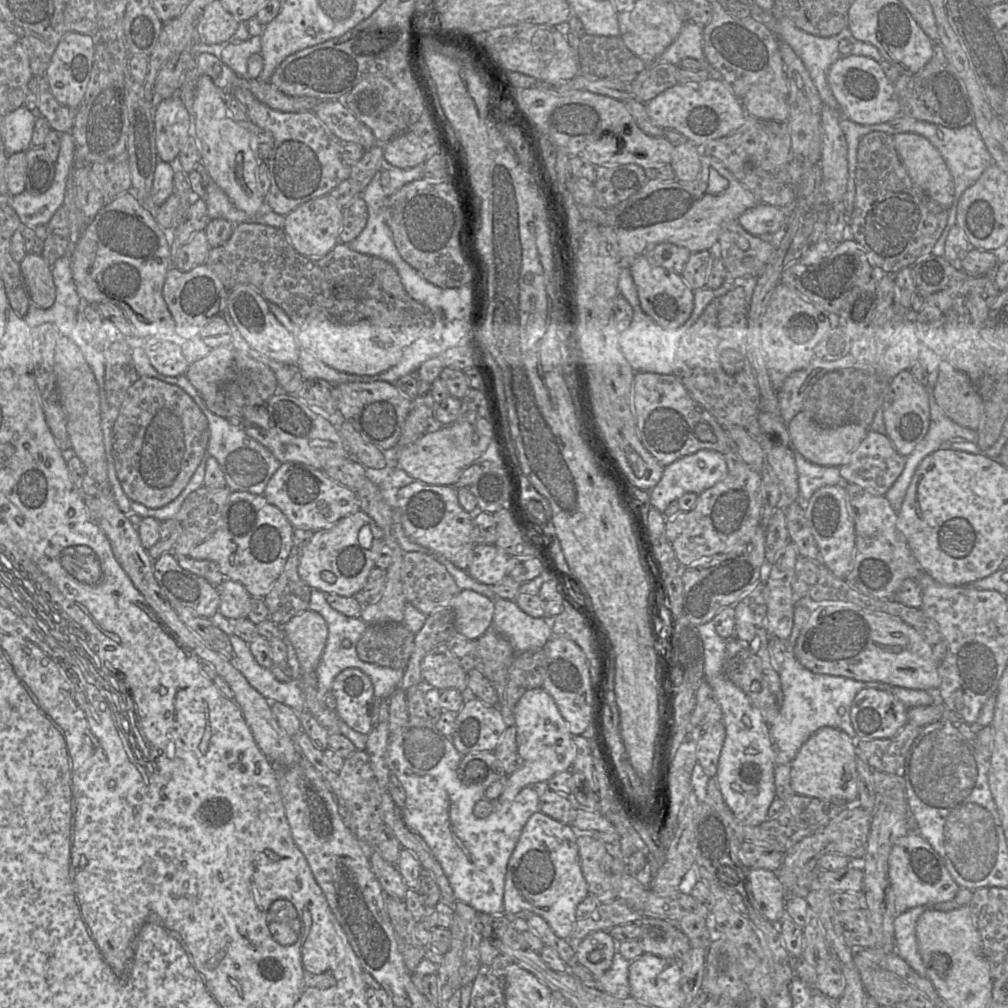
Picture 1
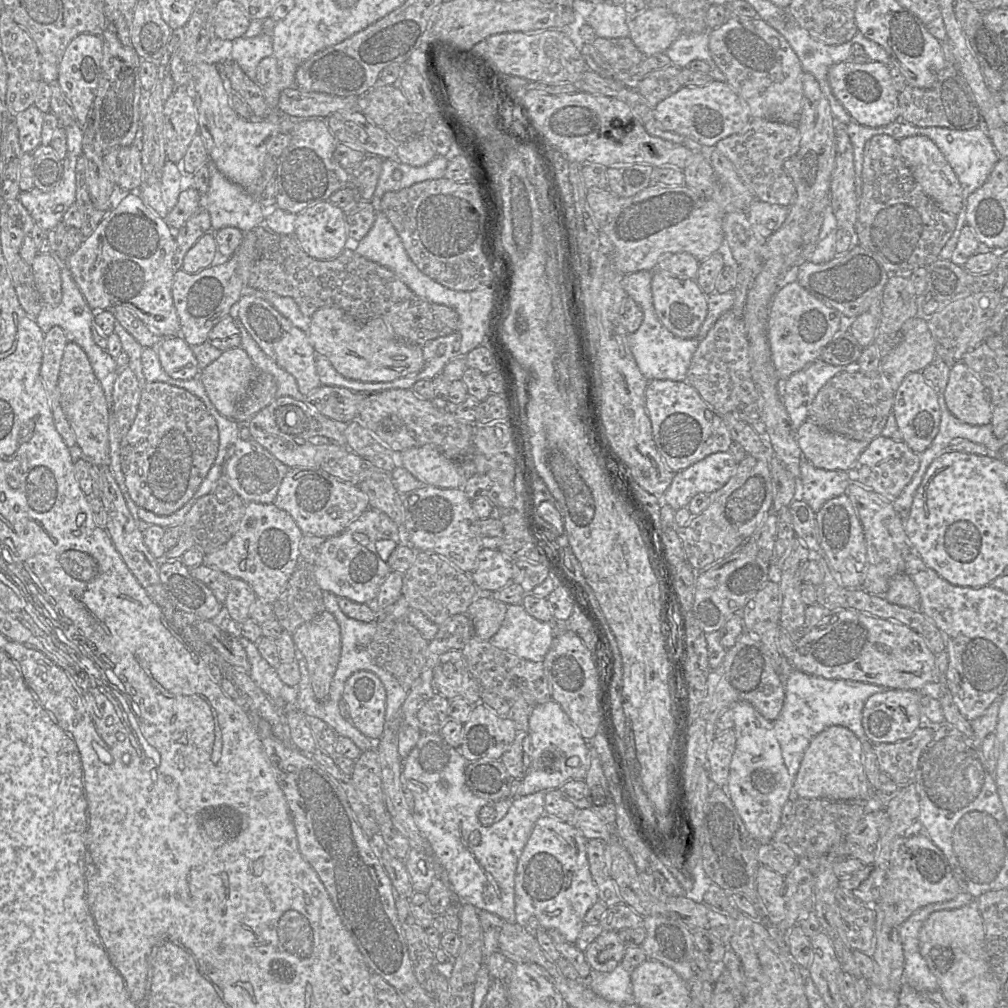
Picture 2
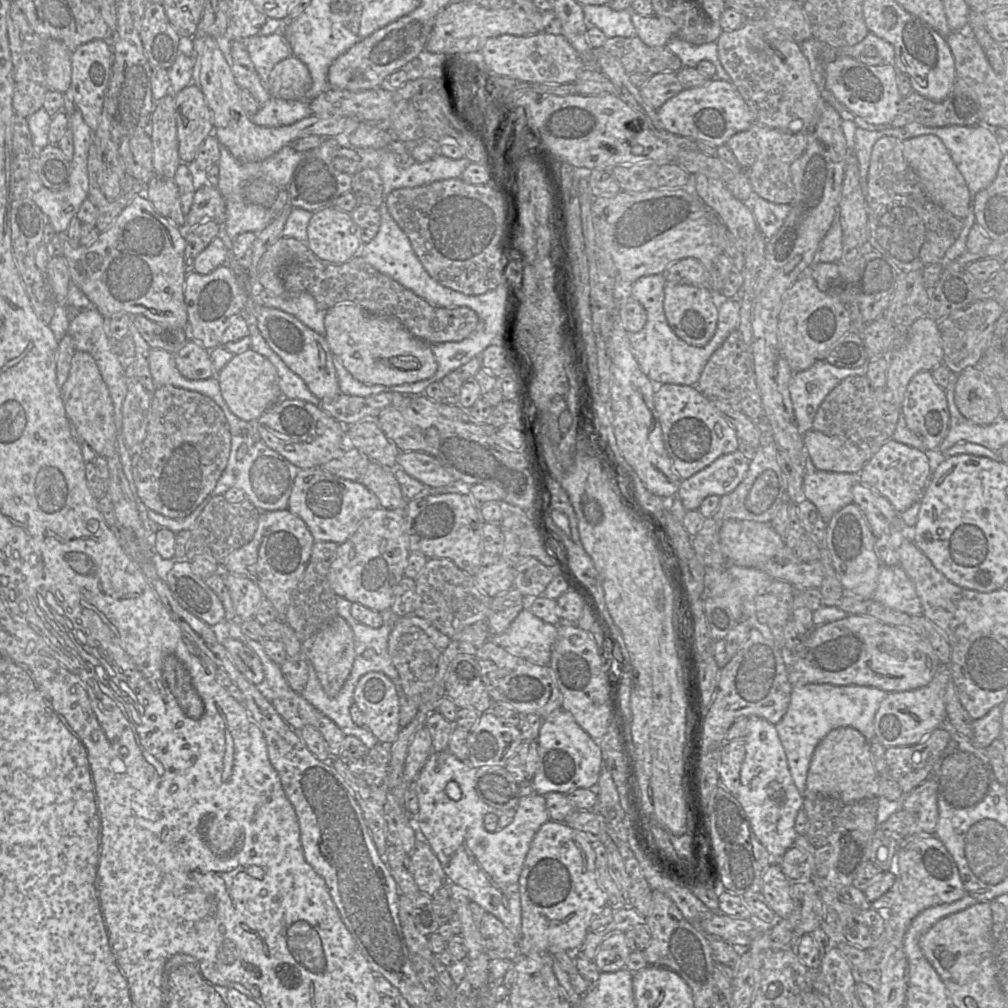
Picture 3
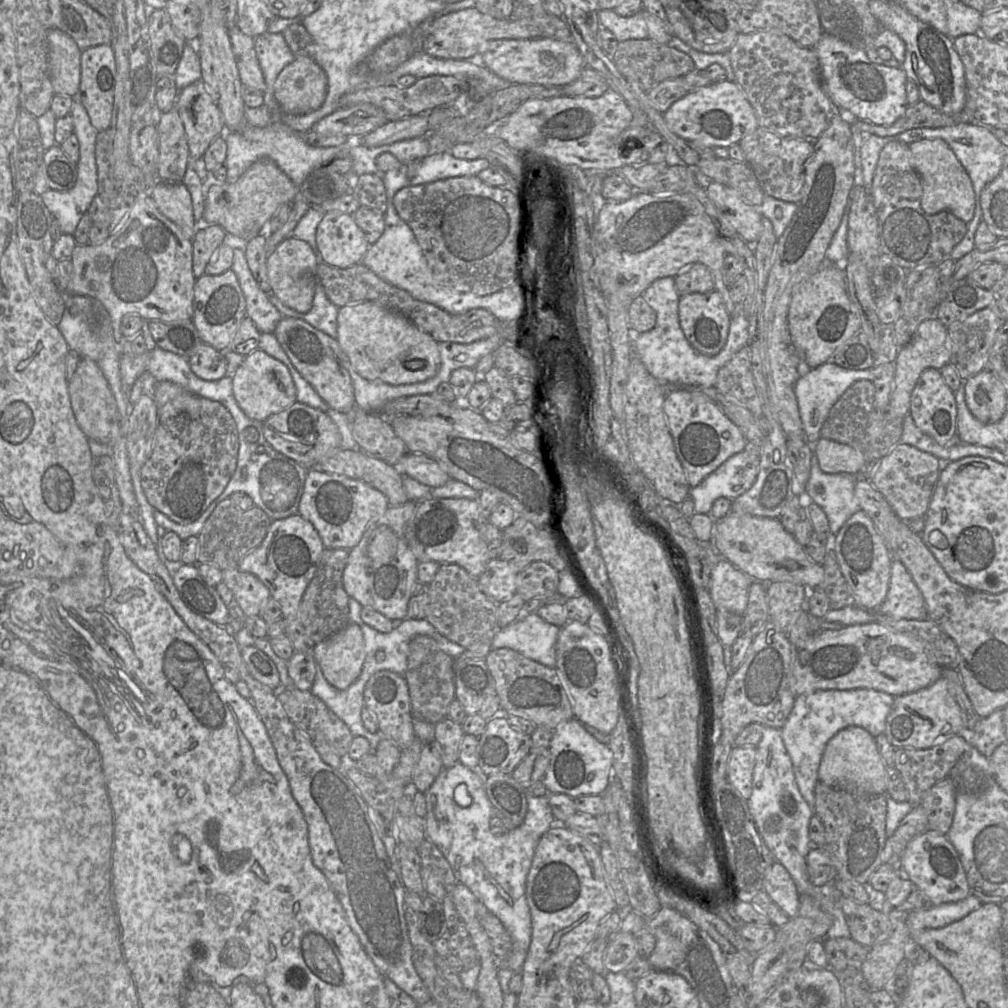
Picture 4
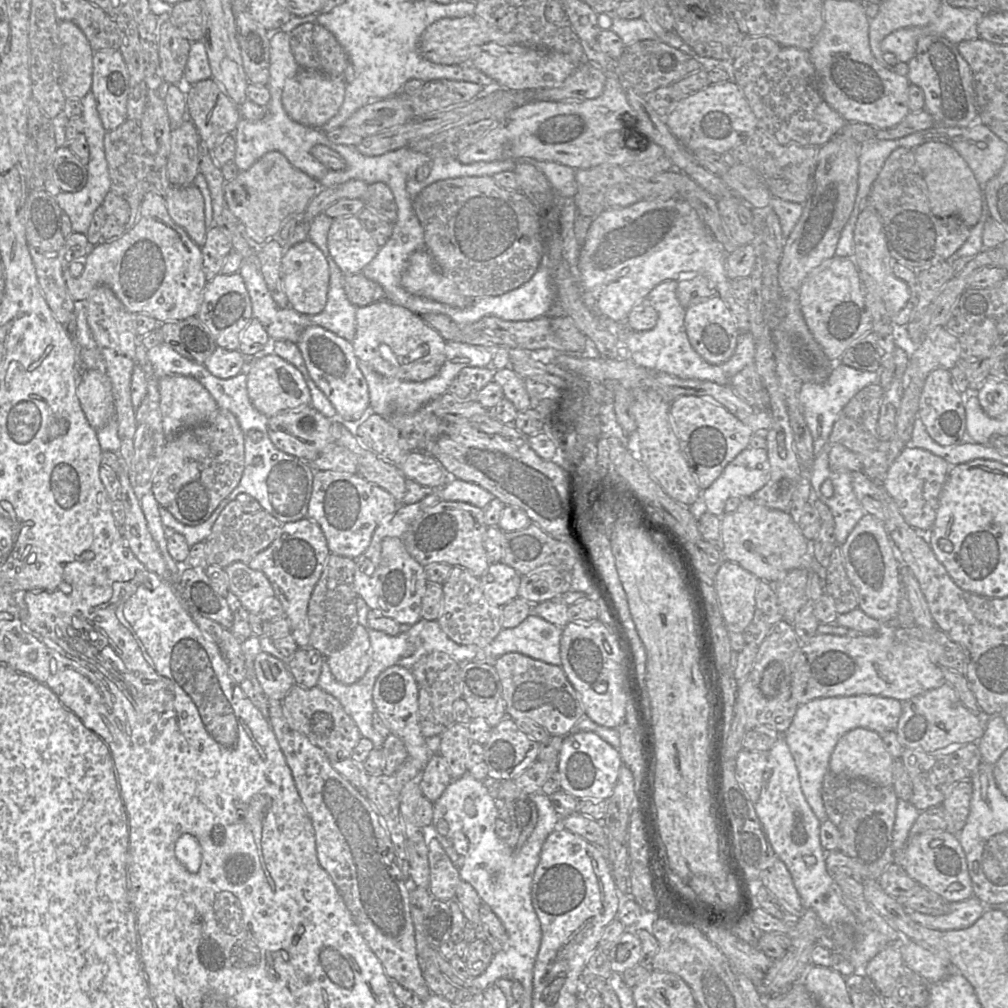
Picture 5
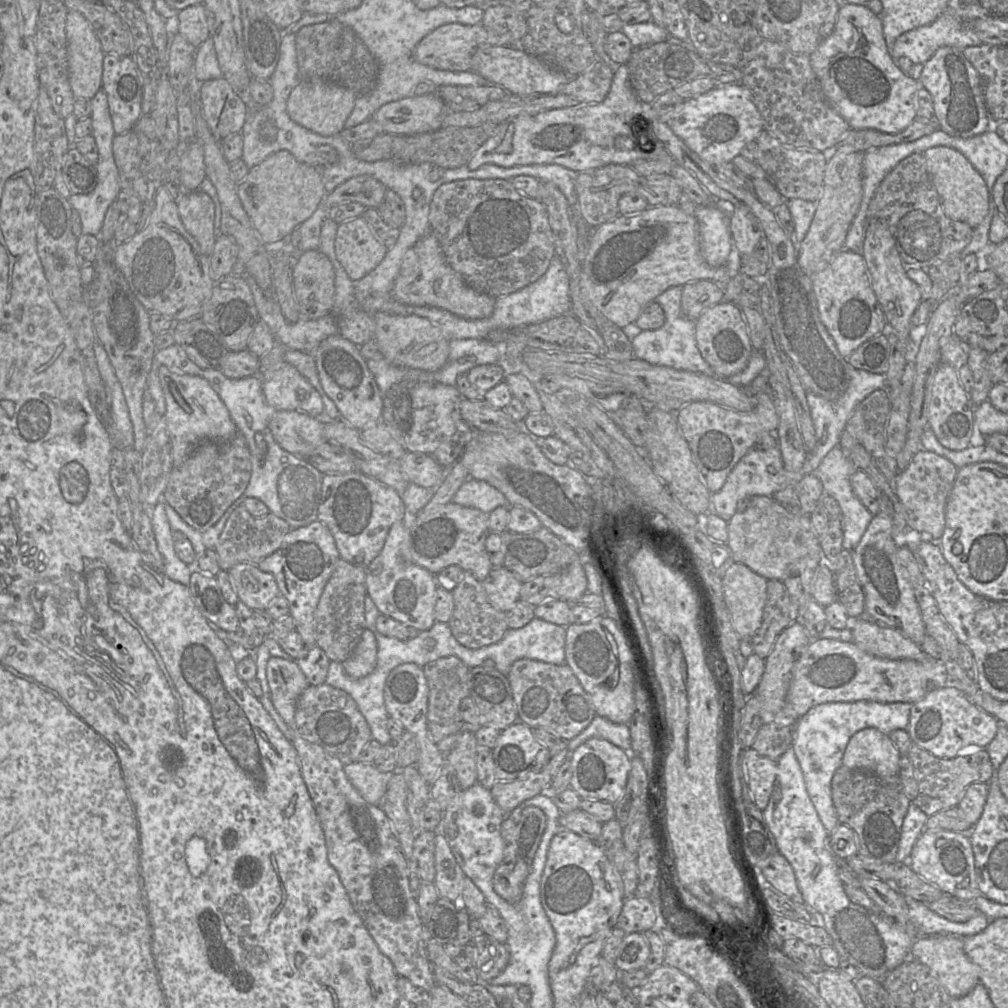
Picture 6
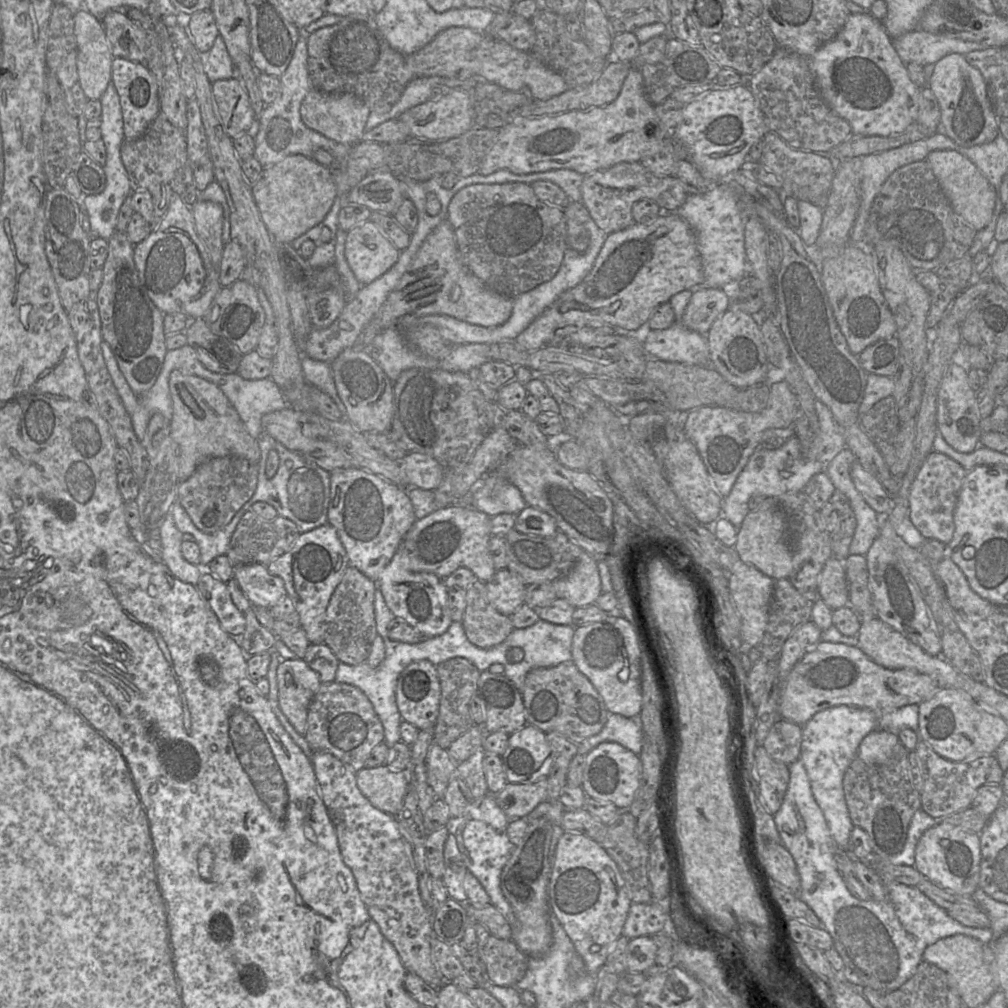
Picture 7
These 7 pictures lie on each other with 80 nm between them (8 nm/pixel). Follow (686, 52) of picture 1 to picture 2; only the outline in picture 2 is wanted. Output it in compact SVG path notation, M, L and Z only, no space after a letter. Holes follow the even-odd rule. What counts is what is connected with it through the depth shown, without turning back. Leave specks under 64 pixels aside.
M709 29L694 35L681 34L665 51L673 65L686 68L694 60L702 60L710 66L709 75L713 80L725 82L726 77L713 61L708 43Z

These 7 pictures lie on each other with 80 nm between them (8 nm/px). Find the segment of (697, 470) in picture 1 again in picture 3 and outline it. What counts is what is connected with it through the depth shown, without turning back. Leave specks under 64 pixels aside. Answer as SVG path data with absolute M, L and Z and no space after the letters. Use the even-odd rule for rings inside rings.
M739 451L722 455L706 468L688 479L682 480L676 497L681 500L686 511L698 510L706 497L711 495L723 496L734 491L745 478L749 465L750 460Z

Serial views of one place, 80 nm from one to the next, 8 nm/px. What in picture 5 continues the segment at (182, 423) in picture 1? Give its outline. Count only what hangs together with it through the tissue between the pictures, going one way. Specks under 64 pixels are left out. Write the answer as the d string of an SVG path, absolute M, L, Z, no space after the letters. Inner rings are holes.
M219 409L207 423L167 439L151 478L151 493L161 508L188 526L203 524L239 485L245 468L244 436L235 416Z

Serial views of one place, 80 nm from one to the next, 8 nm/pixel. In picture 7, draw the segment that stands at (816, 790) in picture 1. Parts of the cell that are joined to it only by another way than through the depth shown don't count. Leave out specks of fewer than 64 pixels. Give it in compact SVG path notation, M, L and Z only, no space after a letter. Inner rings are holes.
M876 729L861 741L857 757L868 764L885 765L893 762L894 748L900 743L898 731Z

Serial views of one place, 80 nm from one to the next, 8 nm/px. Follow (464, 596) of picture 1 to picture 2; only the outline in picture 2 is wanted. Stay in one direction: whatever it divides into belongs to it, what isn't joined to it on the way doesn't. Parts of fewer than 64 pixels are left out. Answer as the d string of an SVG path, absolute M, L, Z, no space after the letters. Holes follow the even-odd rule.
M481 595L468 608L467 615L475 628L475 638L490 640L499 630L508 605L493 599L490 595Z

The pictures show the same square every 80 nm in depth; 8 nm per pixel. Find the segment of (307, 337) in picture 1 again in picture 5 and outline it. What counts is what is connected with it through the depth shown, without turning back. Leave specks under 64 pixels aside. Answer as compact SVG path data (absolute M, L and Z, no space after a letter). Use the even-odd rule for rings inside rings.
M388 301L357 307L352 346L360 362L386 377L424 381L433 377L446 360L446 340L421 315Z

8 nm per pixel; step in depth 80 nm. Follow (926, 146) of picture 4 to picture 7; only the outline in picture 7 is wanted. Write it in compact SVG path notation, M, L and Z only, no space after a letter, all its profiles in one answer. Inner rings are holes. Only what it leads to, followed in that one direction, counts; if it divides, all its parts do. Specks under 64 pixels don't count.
M949 149L931 151L926 161L931 166L953 209L975 230L979 231L985 228L990 223L994 213L996 192L979 168L966 156Z

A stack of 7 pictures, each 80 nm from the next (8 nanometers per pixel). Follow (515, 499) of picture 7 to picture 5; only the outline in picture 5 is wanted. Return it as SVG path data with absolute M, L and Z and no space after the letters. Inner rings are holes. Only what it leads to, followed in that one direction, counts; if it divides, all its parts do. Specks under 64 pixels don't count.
M450 478L450 480L448 480L442 487L433 490L438 491L438 497L442 501L465 502L481 509L483 509L491 500L495 498L493 494L491 494L481 486L456 478Z

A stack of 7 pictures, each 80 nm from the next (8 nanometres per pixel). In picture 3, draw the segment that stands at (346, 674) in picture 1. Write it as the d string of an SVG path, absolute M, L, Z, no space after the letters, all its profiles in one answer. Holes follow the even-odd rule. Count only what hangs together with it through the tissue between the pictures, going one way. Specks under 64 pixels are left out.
M368 672L356 683L354 704L363 713L366 728L380 743L392 744L400 730L398 689L382 672Z

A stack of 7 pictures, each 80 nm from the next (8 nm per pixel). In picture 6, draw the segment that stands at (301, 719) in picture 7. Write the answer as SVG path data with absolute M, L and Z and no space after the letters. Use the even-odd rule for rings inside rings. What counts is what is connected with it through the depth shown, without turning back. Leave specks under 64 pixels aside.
M271 656L266 665L266 678L274 708L294 730L296 704L302 692L310 686L295 660Z

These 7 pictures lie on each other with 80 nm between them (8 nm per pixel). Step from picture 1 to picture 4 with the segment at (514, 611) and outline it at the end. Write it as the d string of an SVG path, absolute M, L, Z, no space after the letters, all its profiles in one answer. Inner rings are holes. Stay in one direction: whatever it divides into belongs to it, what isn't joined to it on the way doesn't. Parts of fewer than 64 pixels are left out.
M535 613L497 630L491 649L509 648L548 667L556 666L556 644L560 628Z

